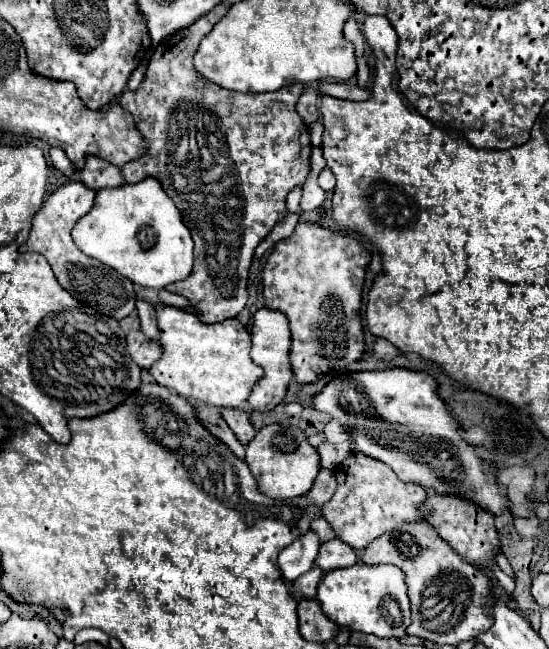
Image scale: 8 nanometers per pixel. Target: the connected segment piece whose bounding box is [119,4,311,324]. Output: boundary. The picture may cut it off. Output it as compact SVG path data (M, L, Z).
M219 4L219 6L215 6L209 14L201 16L195 24L191 24L191 26L179 30L177 34L165 38L165 40L157 46L157 50L153 52L153 56L151 56L151 60L149 60L149 66L147 66L147 70L145 70L145 80L143 80L141 88L137 88L137 92L125 90L125 92L121 94L121 100L119 100L121 108L125 108L125 110L135 118L137 130L139 130L139 132L145 136L145 140L149 142L149 152L147 152L145 156L141 156L139 160L133 160L133 162L129 162L129 164L125 164L125 166L121 168L125 180L127 180L129 184L137 184L137 182L141 182L141 180L145 180L145 178L155 178L157 182L161 182L161 186L163 186L163 190L167 192L167 196L169 196L169 198L175 202L175 206L179 208L179 212L181 212L181 216L183 216L183 224L189 228L189 232L191 232L191 236L193 236L193 242L195 242L195 264L193 264L191 274L189 274L185 280L171 284L167 290L169 290L169 292L175 292L175 294L179 294L179 296L183 296L183 298L187 298L187 300L189 300L189 306L197 312L197 316L201 316L201 322L207 322L207 324L209 324L209 322L227 320L227 318L235 318L235 316L245 308L245 302L247 302L247 276L249 276L249 266L251 266L251 260L253 260L253 252L255 252L257 244L271 232L271 228L285 216L285 212L287 212L287 208L285 208L285 198L287 198L289 190L293 190L295 186L303 186L303 182L305 182L305 178L307 178L307 174L309 174L309 156L311 156L309 130L307 130L305 122L301 120L301 116L299 116L297 110L295 110L295 104L297 104L297 100L299 100L299 96L301 96L301 92L303 92L303 86L301 86L301 84L289 84L289 86L285 86L285 88L281 88L281 90L277 90L277 92L265 92L265 94L253 96L253 94L229 92L229 90L225 90L225 88L221 88L221 86L217 86L217 84L213 84L213 82L209 82L209 80L197 76L197 70L195 70L195 66L193 66L195 50L199 48L201 40L211 32L211 28L227 14L227 10L229 10L227 4Z

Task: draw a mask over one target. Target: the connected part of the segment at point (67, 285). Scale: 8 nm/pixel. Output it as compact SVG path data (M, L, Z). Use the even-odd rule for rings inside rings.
M69 182L61 188L57 188L43 208L35 214L33 218L33 228L29 234L29 240L19 248L19 252L39 252L45 256L49 262L51 270L55 272L55 278L59 284L81 304L91 306L93 310L111 316L115 320L123 320L135 310L135 292L133 292L133 282L121 276L117 270L101 264L99 260L83 254L75 242L71 240L71 228L75 222L85 216L93 208L93 198L95 190L87 188L81 182Z

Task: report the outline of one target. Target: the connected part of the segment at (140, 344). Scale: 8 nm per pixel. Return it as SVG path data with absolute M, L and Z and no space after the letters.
M139 330L129 332L127 334L127 352L141 368L151 368L151 364L161 358L161 342L159 342L159 338L147 338Z

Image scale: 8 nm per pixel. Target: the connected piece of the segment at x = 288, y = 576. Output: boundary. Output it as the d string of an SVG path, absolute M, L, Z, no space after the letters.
M309 530L307 534L301 534L291 546L287 546L277 560L283 578L291 582L301 574L305 574L317 558L319 544L321 544L319 536L313 530Z

